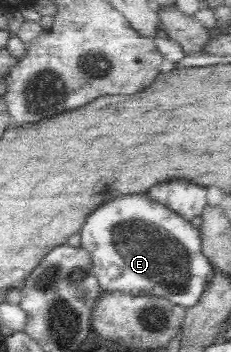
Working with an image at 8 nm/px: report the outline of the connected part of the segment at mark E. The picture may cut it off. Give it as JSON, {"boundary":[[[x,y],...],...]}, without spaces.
{"boundary":[[[147,194],[105,202],[89,214],[78,233],[80,246],[90,254],[101,296],[113,292],[155,296],[189,309],[199,303],[215,271],[203,254],[199,228]]]}

